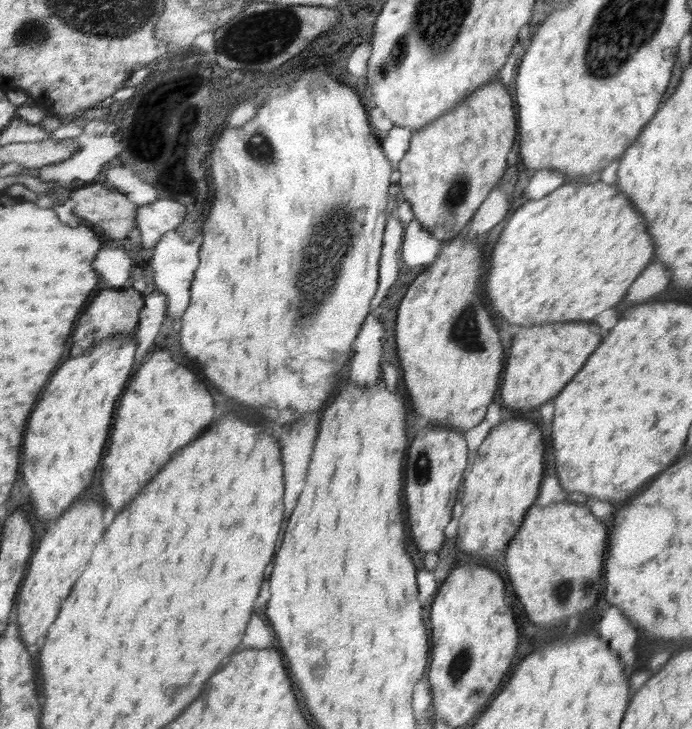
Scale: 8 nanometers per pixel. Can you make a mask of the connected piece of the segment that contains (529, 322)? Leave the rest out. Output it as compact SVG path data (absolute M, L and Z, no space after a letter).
M598 177L593 179L578 179L568 180L564 185L558 187L554 192L544 195L542 198L526 201L519 206L500 234L500 238L492 248L492 254L488 258L488 274L486 274L486 300L490 304L490 308L494 310L494 314L501 316L496 320L500 325L503 322L506 324L516 324L516 326L540 326L549 322L580 322L581 320L594 320L600 312L616 306L626 288L640 276L640 272L646 268L646 264L652 260L654 256L654 244L650 234L644 228L644 218L632 210L634 206L630 203L630 198L619 191L618 185L608 186L602 183Z

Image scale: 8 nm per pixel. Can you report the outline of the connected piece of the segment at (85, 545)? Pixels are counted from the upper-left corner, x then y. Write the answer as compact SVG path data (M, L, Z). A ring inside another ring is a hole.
M81 497L82 503L74 503L70 508L61 514L62 518L56 520L48 532L39 540L38 550L32 557L30 569L28 569L27 580L24 581L23 588L20 589L19 601L16 603L16 622L19 624L20 633L24 634L24 643L28 646L36 644L42 636L46 636L50 624L54 622L62 601L72 592L72 587L76 584L77 578L84 572L88 561L91 559L92 551L96 542L104 534L104 522L102 522L103 501L96 501L91 498Z

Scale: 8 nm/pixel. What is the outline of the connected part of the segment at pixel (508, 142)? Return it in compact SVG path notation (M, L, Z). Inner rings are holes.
M497 77L440 118L413 131L408 150L399 164L399 198L410 203L420 228L440 241L450 240L466 229L505 173L516 125L512 96Z

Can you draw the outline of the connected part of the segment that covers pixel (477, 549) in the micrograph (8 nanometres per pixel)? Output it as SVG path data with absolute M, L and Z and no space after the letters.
M508 419L491 429L471 458L468 476L462 480L459 503L463 505L463 513L458 524L458 550L476 560L498 560L507 550L539 494L544 453L542 431L533 420Z

